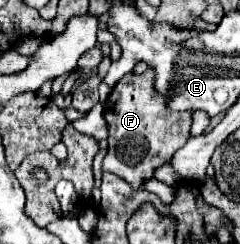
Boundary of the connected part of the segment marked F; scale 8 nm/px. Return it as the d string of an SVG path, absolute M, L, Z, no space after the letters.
M147 69L141 75L127 73L113 87L109 99L105 101L105 121L109 125L109 139L107 139L109 149L107 149L107 157L103 161L103 171L119 175L121 179L125 179L127 183L131 183L137 189L137 187L141 187L141 181L153 177L155 167L167 163L171 159L171 155L191 139L189 131L191 131L191 123L193 123L193 111L169 109L169 97L155 89L155 71Z

